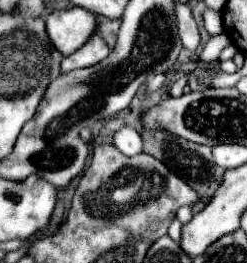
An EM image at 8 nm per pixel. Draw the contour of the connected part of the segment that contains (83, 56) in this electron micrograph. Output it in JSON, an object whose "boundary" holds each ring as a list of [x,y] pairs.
{"boundary":[[[93,33],[87,41],[87,45],[79,47],[75,53],[71,53],[69,57],[63,57],[61,61],[61,71],[63,73],[69,73],[73,69],[83,69],[83,67],[91,67],[99,61],[103,61],[105,57],[109,55],[109,47],[107,43],[97,35]]]}

